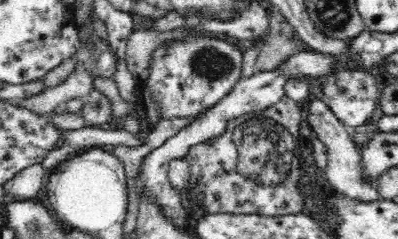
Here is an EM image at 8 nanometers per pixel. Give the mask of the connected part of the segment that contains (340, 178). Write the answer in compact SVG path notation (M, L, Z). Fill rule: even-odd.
M329 112L329 119L309 120L308 122L311 129L317 133L317 139L321 140L327 147L327 165L324 171L327 182L333 186L335 191L349 199L365 201L365 203L380 199L375 184L363 181L363 172L360 168L362 166L360 164L361 154L349 129L337 120L332 112Z

